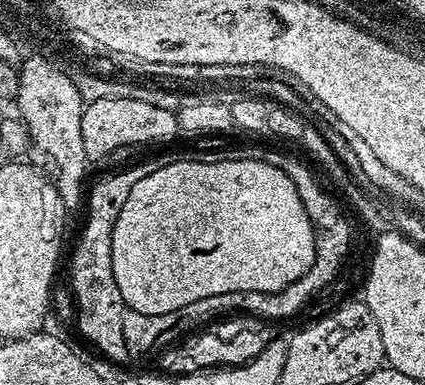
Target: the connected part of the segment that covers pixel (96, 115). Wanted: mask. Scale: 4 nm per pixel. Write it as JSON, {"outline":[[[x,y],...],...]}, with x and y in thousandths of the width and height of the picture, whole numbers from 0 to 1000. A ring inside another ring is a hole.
{"outline":[[[242,255],[205,268],[193,301],[193,374],[209,413],[245,410],[271,390],[299,379],[329,379],[336,369],[395,369],[424,348],[421,312],[407,288],[372,281],[372,270],[344,270],[334,260]]]}

